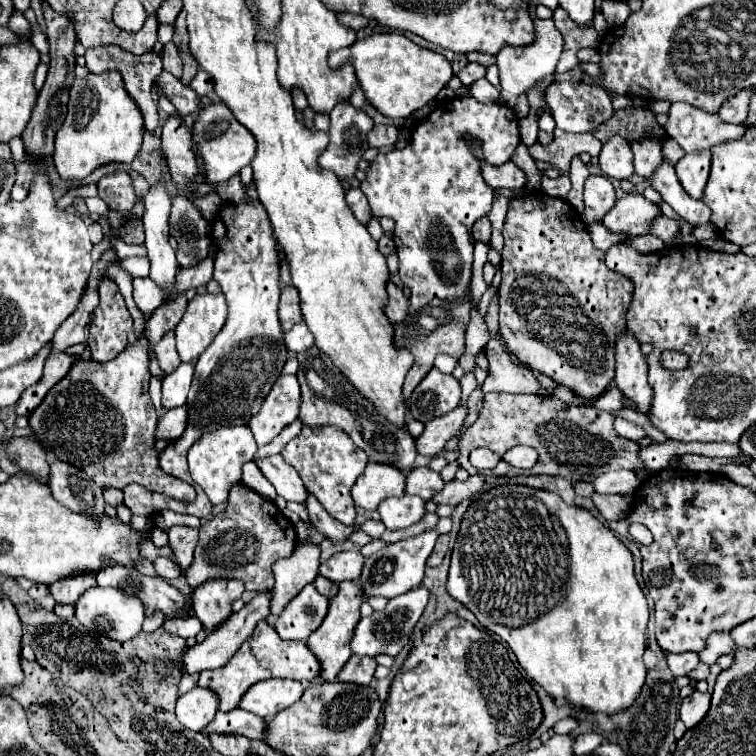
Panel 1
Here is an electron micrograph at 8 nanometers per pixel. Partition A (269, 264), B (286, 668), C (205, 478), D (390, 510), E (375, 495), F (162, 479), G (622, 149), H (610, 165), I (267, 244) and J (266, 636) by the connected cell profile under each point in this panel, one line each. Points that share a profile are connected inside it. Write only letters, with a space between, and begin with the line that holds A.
A I
B J
C
D
E
F
G H

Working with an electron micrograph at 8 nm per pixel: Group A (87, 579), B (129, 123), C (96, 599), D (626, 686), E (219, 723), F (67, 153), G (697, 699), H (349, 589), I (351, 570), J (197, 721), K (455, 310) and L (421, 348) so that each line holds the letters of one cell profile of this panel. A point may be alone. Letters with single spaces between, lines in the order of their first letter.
A
B F
C
D
E
G
H
I
J
K L

